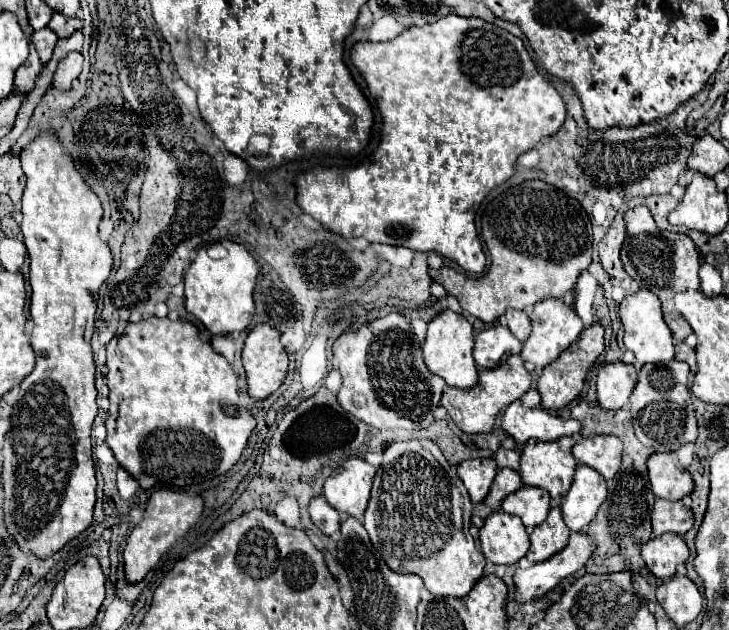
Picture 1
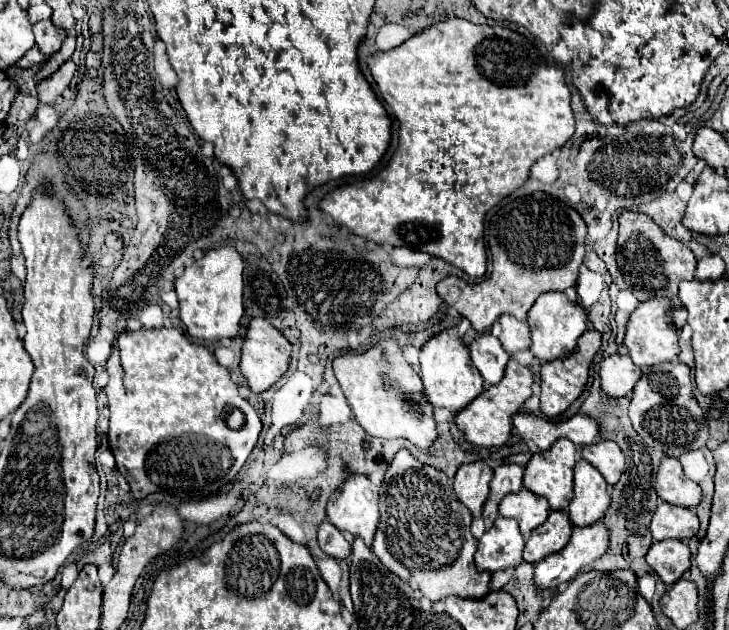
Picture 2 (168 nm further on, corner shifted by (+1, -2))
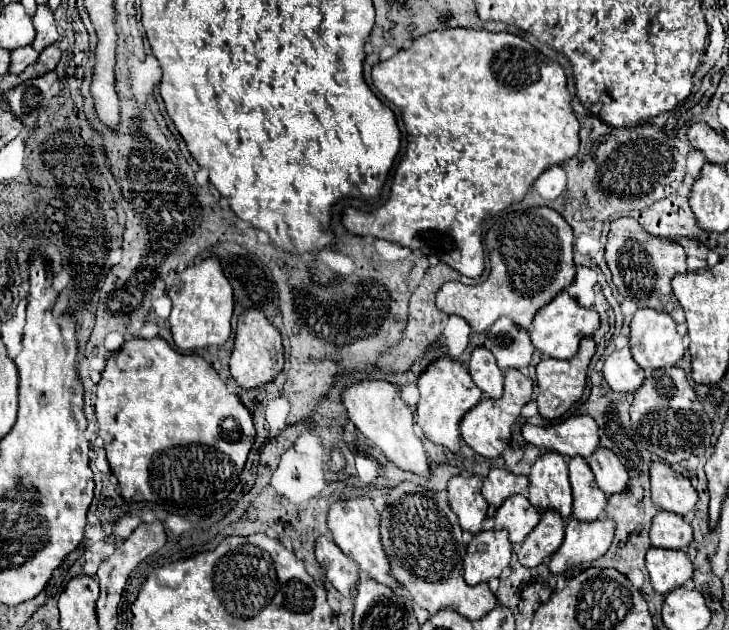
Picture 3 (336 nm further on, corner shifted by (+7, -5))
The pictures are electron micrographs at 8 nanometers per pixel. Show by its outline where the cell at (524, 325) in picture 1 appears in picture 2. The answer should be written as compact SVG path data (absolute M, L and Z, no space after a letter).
M504 314L504 316L500 316L500 324L502 324L500 342L506 348L506 352L514 354L518 350L530 348L530 328L526 322Z

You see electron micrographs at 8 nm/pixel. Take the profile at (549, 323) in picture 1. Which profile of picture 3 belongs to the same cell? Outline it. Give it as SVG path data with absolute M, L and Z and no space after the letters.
M562 291L558 293L558 297L554 297L548 305L544 305L536 313L528 333L530 333L532 345L542 353L542 357L570 359L578 349L578 341L582 337L590 337L598 327L600 327L600 315L594 309L580 307L566 291Z

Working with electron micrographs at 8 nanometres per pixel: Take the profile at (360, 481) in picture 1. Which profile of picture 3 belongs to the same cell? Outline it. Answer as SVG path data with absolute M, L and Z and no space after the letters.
M360 497L360 499L334 503L328 513L328 527L330 527L332 539L338 543L338 547L360 565L364 575L368 575L370 579L374 579L390 589L400 589L400 583L390 573L390 563L384 553L384 547L380 543L380 515L374 509L372 499Z

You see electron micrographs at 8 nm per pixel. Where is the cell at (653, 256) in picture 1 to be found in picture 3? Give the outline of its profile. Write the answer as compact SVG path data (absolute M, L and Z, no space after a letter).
M620 217L610 223L604 259L620 295L634 299L638 307L652 307L658 311L666 311L676 323L684 323L684 311L670 287L672 277L676 273L686 271L686 253L678 243L648 235L636 219Z

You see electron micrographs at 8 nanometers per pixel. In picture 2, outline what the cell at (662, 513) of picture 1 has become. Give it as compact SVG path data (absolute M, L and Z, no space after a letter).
M660 502L650 524L652 540L686 540L698 532L698 516L682 506Z

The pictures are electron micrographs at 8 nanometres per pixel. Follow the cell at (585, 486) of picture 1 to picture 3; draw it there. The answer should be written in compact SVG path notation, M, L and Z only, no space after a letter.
M574 457L568 461L570 483L574 491L574 517L580 521L596 521L606 507L606 495L598 489L586 459Z

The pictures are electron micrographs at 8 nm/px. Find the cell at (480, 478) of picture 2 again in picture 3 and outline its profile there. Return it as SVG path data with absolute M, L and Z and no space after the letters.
M452 477L448 481L448 499L452 511L458 515L460 527L476 535L482 529L482 521L486 517L486 501L480 493L478 477Z

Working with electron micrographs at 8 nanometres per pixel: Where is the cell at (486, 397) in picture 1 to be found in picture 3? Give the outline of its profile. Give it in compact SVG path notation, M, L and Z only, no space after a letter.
M510 369L506 373L506 383L504 383L504 395L500 399L482 399L470 413L466 413L466 417L462 419L460 431L462 431L462 439L478 453L484 455L488 459L496 459L500 457L500 453L508 447L510 437L512 437L512 425L518 421L520 417L520 409L530 401L532 397L532 379L528 375L524 375L522 371Z

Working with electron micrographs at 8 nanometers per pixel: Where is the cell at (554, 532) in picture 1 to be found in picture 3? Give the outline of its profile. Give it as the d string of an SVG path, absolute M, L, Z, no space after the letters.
M546 509L542 511L542 521L538 523L538 529L526 537L526 541L520 545L518 561L524 567L536 567L544 563L564 541L564 519L558 517L558 513Z

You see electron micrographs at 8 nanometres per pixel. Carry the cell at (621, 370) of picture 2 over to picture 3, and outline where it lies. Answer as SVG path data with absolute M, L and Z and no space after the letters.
M630 347L614 351L604 361L602 375L614 391L624 391L624 393L634 393L636 389L640 389L640 385L644 381L644 371L634 361Z

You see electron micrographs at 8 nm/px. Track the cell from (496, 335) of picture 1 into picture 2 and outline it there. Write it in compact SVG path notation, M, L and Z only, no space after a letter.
M490 332L476 336L476 340L470 344L470 354L472 364L480 370L486 384L498 384L502 380L510 354L504 350L504 346L500 346L500 340L496 336Z

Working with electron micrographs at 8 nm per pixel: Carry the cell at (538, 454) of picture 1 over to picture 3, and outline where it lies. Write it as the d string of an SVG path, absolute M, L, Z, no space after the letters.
M548 451L536 459L536 463L532 465L532 473L530 473L528 501L542 511L556 509L564 519L568 519L572 515L572 489L570 489L570 481L568 481L568 463L562 455Z

